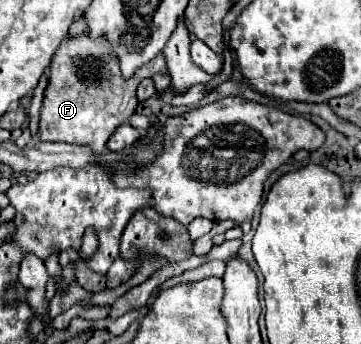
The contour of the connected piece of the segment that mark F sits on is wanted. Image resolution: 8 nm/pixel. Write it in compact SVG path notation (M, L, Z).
M88 34L66 36L50 64L48 86L40 110L38 138L50 142L88 144L96 154L102 154L114 130L128 122L128 118L136 112L136 86L140 80L158 72L168 72L164 54L158 54L154 60L138 68L130 78L124 78L118 56L110 52L110 46L104 42L104 38L94 40Z

